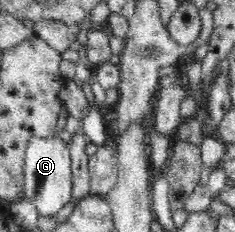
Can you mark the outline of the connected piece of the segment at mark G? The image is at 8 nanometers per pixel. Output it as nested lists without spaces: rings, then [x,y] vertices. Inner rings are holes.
[[[59,137],[31,138],[26,146],[24,160],[24,196],[23,199],[32,202],[39,215],[56,215],[68,202],[71,202],[72,163],[70,147]]]

